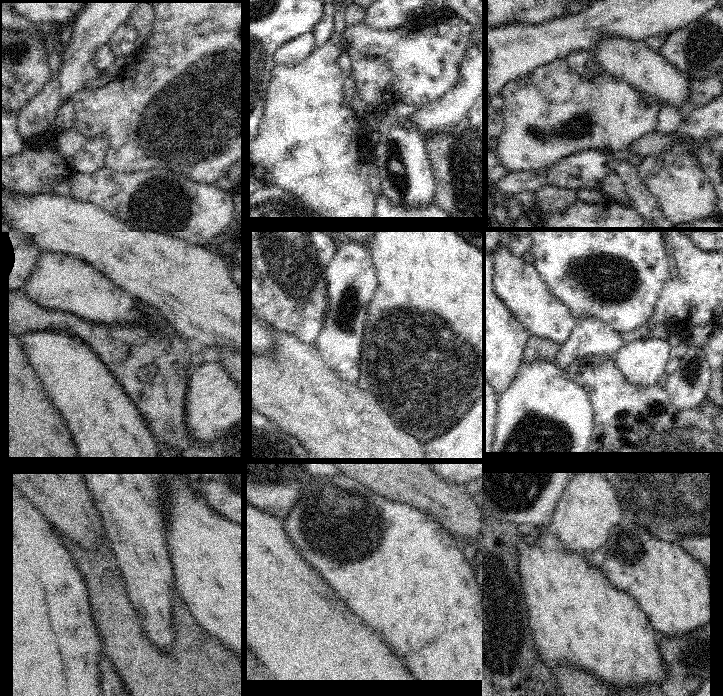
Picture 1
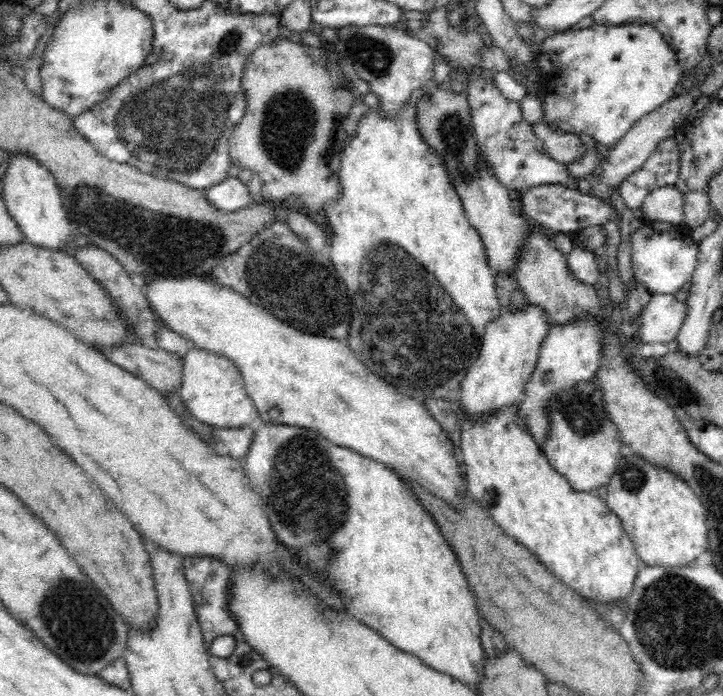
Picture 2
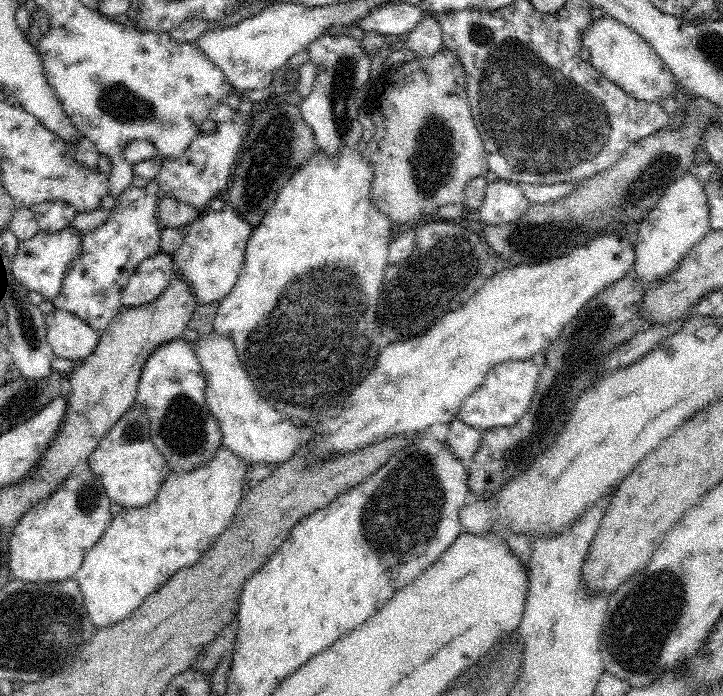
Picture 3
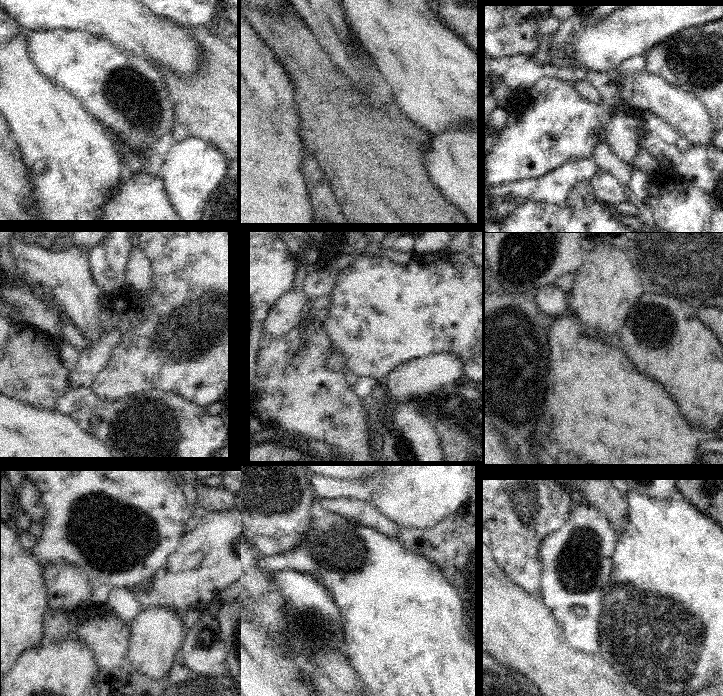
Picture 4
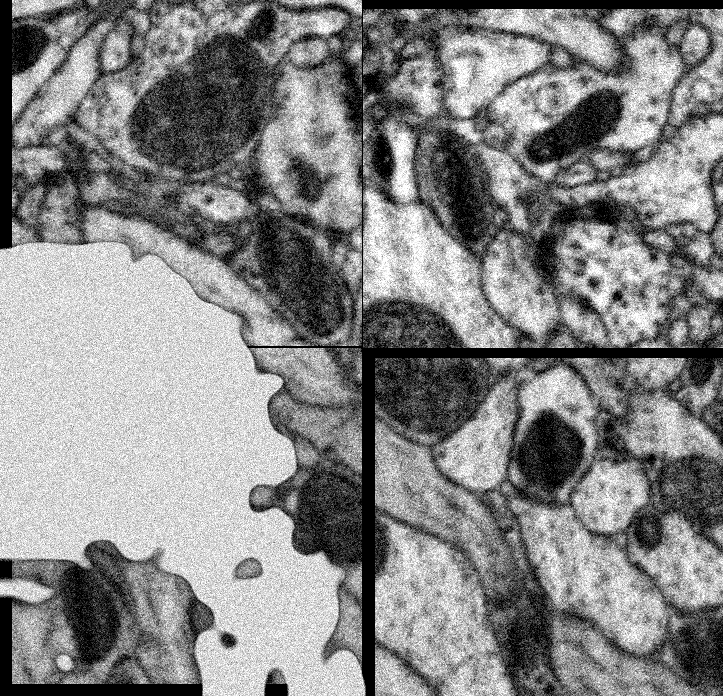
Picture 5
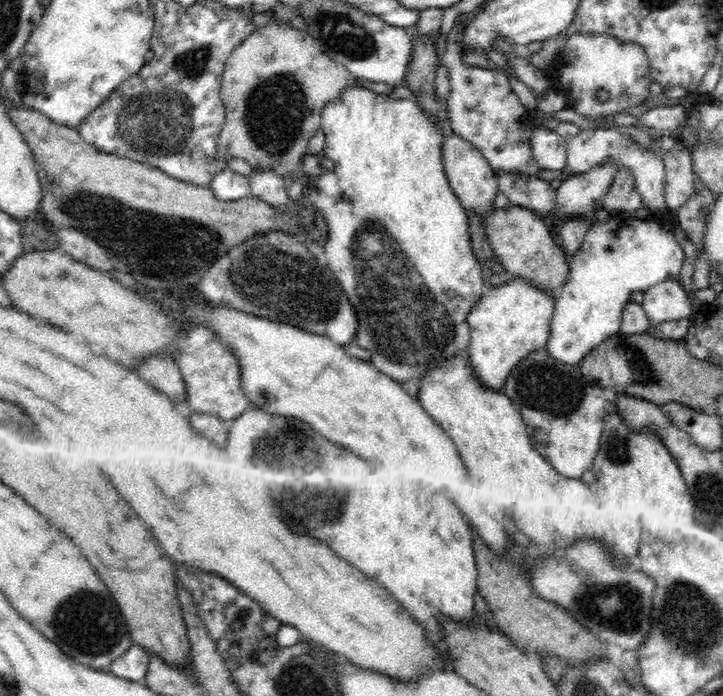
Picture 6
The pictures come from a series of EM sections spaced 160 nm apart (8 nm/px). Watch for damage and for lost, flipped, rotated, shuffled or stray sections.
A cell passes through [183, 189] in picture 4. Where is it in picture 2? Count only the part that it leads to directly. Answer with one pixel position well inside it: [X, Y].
[212, 389]

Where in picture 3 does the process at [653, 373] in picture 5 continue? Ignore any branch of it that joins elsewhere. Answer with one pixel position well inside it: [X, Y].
[69, 338]

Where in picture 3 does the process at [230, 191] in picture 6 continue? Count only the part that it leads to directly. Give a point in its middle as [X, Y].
[504, 202]

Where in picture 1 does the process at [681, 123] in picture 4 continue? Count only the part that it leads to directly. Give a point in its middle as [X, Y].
[646, 70]

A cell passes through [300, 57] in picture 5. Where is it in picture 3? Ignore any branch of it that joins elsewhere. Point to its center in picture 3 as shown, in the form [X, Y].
[425, 41]

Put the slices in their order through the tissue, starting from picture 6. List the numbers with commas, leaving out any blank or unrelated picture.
6, 2, 3, 5, 1, 4

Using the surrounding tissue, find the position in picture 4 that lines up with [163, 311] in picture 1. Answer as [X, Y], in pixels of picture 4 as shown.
[149, 75]

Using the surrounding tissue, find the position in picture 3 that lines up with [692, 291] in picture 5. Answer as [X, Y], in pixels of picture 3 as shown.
[31, 282]

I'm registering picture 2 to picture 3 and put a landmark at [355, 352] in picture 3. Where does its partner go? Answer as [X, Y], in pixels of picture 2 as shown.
[367, 352]

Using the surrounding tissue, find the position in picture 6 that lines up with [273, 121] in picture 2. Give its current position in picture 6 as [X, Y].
[263, 119]

